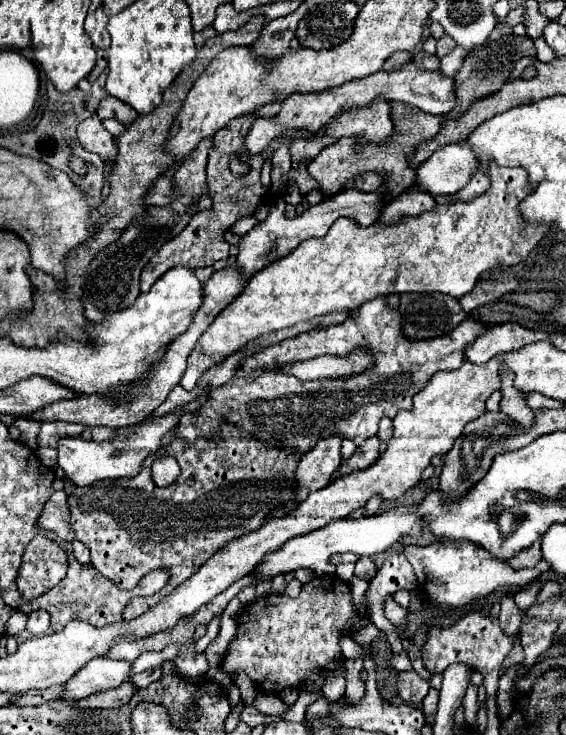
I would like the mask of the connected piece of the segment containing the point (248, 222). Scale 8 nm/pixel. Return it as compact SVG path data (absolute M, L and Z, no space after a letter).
M248 216L248 218L240 218L234 226L232 226L232 232L234 234L240 234L240 236L244 236L244 234L248 234L254 226L258 224L258 220L254 218L254 216Z

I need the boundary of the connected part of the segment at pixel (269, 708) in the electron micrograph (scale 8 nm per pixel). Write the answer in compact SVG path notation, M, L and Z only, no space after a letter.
M258 692L252 706L262 712L262 714L268 714L268 716L282 716L288 706L282 706L282 700L276 696L276 694L266 694L266 692Z

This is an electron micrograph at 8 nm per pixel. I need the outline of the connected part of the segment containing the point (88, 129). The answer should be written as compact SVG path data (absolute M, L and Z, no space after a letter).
M90 116L78 126L78 142L84 150L98 154L102 160L112 160L118 154L114 138L106 132L98 116Z

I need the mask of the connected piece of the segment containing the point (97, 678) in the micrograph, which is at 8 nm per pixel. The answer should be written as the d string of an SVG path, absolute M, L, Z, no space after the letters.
M96 658L90 660L72 680L68 680L64 686L66 700L82 700L90 694L118 688L122 682L132 680L132 662L128 660L112 660L112 658Z

